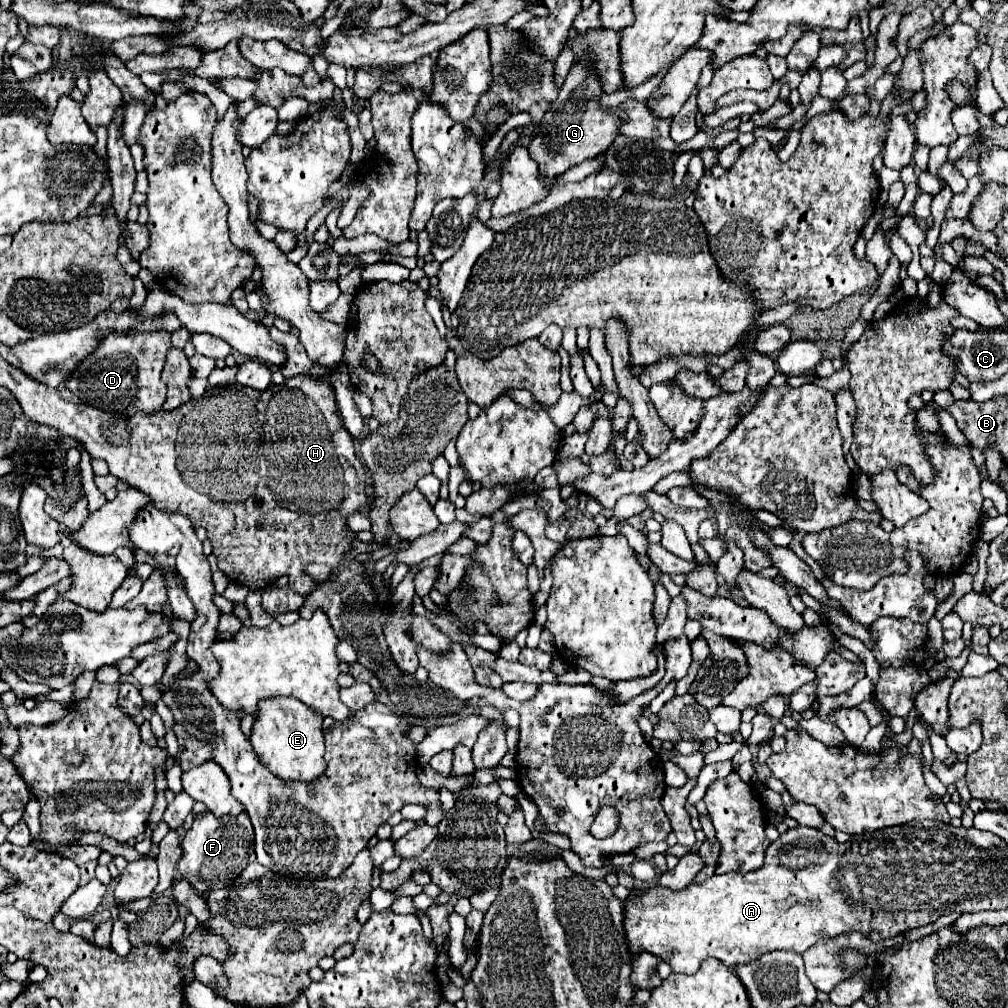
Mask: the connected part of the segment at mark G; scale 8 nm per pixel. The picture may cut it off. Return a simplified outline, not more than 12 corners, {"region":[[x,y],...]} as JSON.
{"region":[[588,59],[574,63],[528,147],[544,187],[602,155],[606,113]]}

